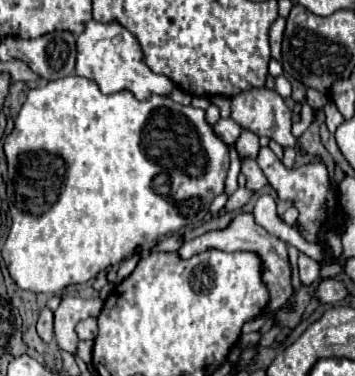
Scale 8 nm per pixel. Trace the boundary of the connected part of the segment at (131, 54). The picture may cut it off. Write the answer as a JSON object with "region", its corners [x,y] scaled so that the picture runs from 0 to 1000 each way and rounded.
{"region":[[[251,56],[239,82],[217,98],[217,178],[223,205],[245,205],[279,226],[290,247],[335,247],[363,242],[386,269],[408,269],[425,253],[476,253],[493,231],[482,210],[465,199],[431,194],[397,157],[397,125],[386,104],[352,82],[341,66],[296,66],[273,56]]]}

